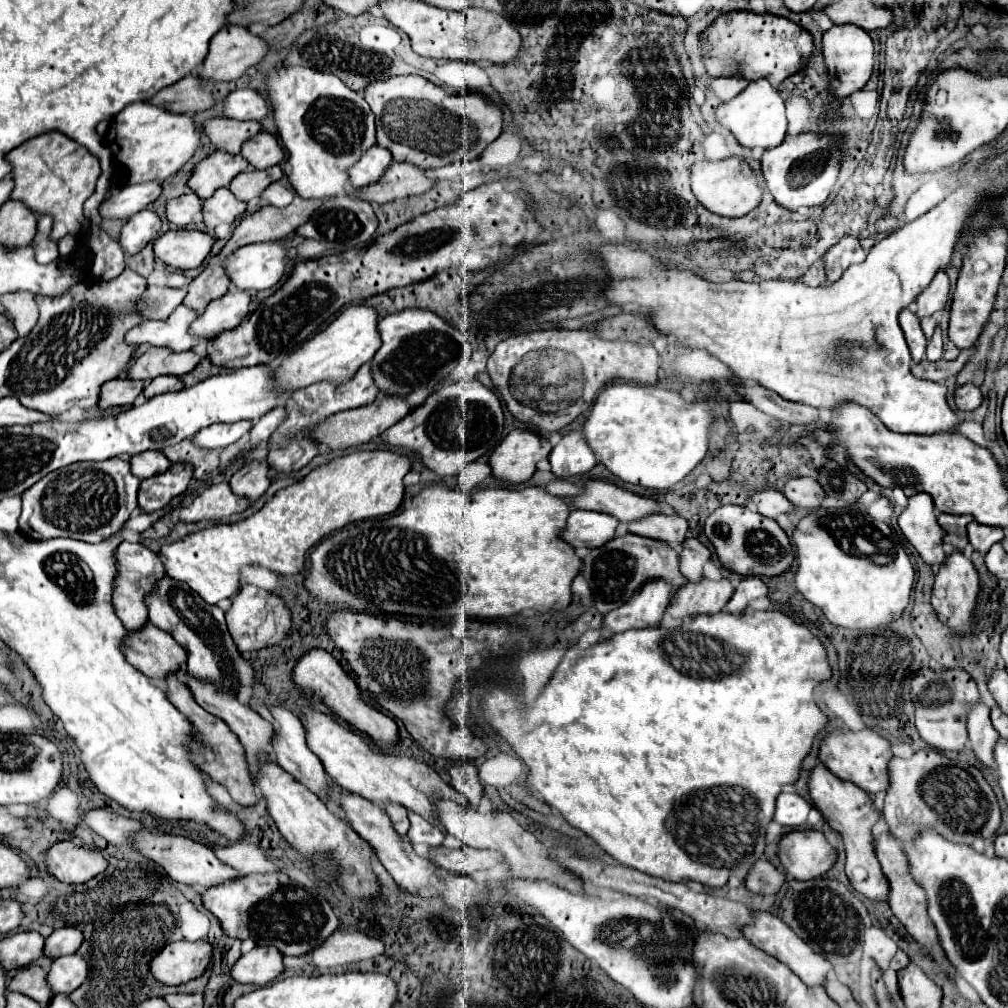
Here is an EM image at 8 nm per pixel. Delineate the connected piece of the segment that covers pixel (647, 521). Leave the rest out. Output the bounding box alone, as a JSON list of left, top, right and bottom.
[627,513,689,547]

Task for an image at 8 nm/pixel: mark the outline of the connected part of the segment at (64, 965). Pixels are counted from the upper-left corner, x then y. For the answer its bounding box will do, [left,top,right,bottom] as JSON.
[47,953,89,993]

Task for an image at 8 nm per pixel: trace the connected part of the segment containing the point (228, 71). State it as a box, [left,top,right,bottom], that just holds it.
[201,25,269,81]

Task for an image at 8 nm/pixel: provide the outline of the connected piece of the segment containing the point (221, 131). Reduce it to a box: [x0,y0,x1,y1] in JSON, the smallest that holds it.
[205,119,265,155]

